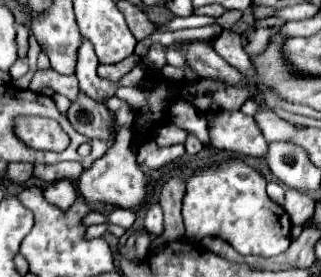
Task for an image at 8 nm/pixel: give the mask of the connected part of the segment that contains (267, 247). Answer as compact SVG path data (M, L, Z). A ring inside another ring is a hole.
M228 160L192 174L186 182L182 216L188 238L202 240L214 236L244 256L276 256L292 242L290 216L280 204L268 198L266 180L242 160Z

